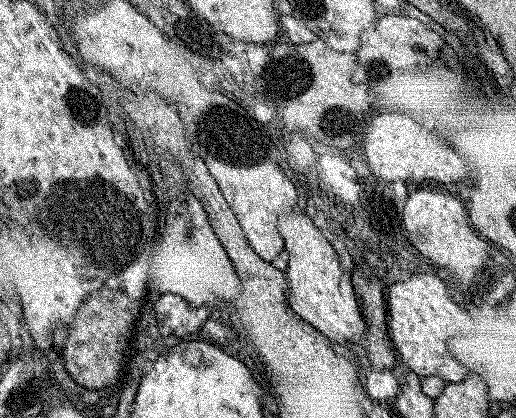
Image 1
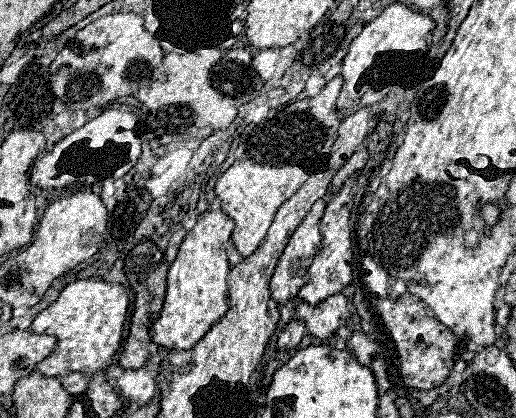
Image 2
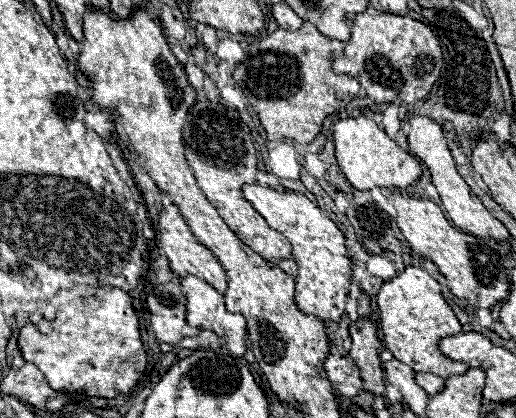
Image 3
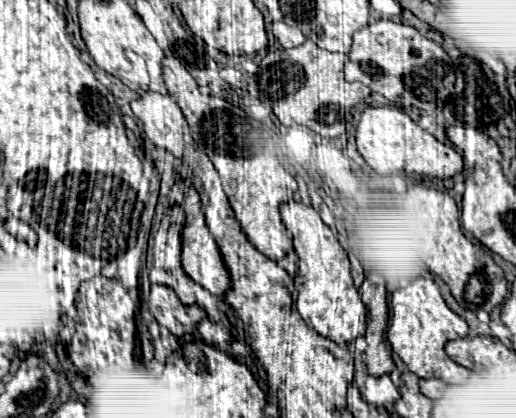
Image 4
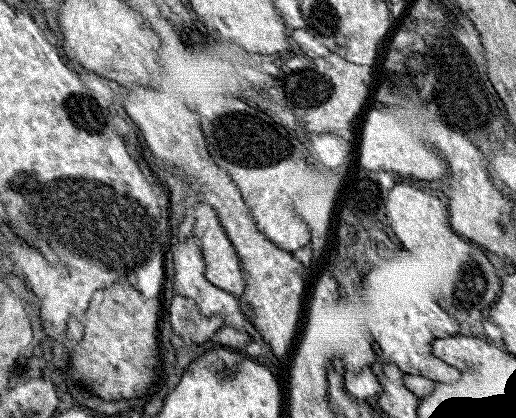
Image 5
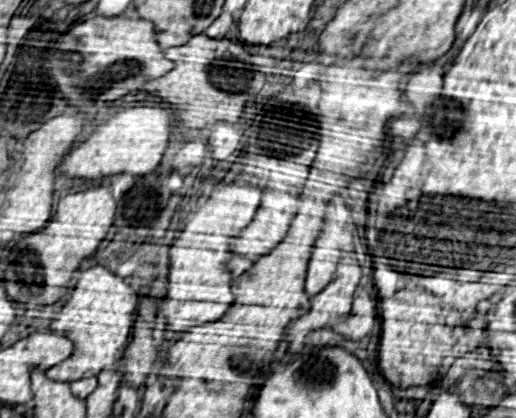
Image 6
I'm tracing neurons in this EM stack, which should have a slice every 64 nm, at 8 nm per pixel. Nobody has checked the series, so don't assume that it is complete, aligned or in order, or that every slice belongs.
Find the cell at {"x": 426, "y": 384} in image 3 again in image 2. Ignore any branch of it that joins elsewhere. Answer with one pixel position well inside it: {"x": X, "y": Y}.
{"x": 74, "y": 383}

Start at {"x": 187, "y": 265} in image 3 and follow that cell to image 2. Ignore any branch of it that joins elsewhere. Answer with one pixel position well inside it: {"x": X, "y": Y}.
{"x": 292, "y": 271}

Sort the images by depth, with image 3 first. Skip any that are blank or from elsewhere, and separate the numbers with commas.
3, 6, 5, 4, 1, 2

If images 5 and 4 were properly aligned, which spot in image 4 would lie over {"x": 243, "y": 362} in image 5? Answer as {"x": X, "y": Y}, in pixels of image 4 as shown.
{"x": 223, "y": 361}

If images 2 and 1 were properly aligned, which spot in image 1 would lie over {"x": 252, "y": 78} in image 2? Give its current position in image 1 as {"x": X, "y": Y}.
{"x": 271, "y": 75}

